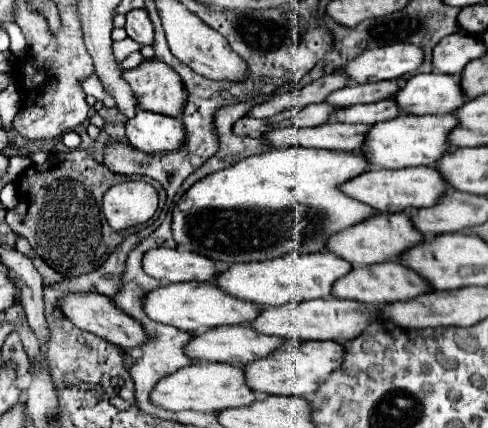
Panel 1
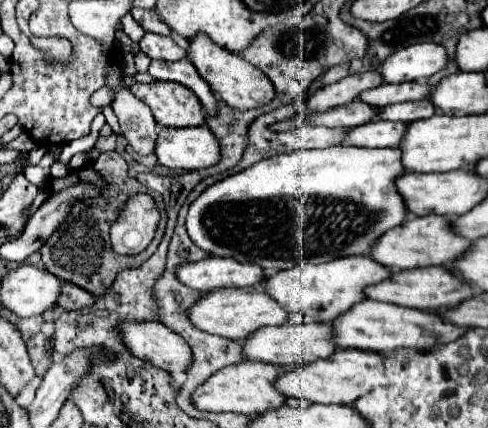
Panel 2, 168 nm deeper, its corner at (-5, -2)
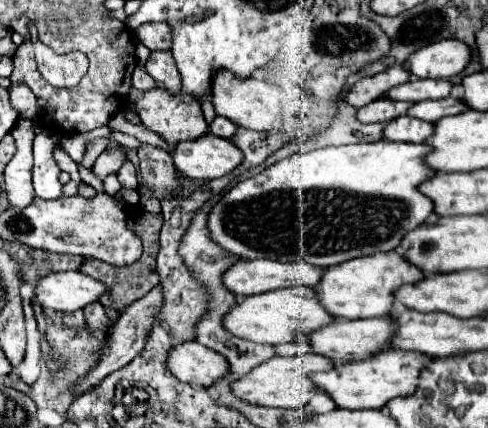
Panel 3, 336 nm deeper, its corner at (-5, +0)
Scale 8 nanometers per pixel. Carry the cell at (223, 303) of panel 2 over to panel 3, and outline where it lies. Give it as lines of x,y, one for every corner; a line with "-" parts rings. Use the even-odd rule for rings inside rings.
291,286
257,296
247,296
237,302
225,316
225,328
231,334
271,346
287,342
305,344
305,334
309,334
309,330
317,330
317,326
325,326
325,322
333,322
333,314
329,314
321,306
321,302
317,302
317,294
309,286

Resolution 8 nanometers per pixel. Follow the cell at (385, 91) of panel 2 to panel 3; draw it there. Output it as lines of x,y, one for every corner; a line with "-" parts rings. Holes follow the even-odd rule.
411,78
407,84
401,84
393,90
389,90
387,98
391,100
407,100
407,102
419,102
419,100
441,100
451,94
451,82
443,79

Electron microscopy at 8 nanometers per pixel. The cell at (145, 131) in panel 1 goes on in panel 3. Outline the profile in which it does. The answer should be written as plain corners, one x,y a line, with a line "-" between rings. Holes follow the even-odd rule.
205,134
193,142
179,142
173,148
173,162
177,170
195,180
213,180
231,174
241,162
241,150
231,142

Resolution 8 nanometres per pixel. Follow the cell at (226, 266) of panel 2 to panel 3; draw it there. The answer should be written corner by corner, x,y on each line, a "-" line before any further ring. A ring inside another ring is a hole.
239,260
235,262
223,276
225,286
245,298
245,296
253,296
253,294
263,294
269,290
279,290
279,288
289,288
289,286
317,286
317,282
321,280
321,274
325,272
325,268
321,266
309,266
307,262
277,262
277,260

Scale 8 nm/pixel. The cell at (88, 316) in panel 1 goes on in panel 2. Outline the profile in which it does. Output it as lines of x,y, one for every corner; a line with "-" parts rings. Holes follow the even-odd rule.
119,320
117,332
127,350
167,372
185,372
191,362
189,344
159,322

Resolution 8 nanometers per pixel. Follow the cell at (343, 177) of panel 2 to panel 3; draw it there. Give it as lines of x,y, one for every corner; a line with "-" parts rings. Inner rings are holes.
387,140
293,154
265,168
261,174
239,182
223,196
209,216
211,238
231,254
247,260
307,260
321,268
337,266
373,252
395,250
409,230
415,230
433,214
433,200
419,192
419,184
435,174
433,168
425,166
425,154
429,154
429,146
425,144

